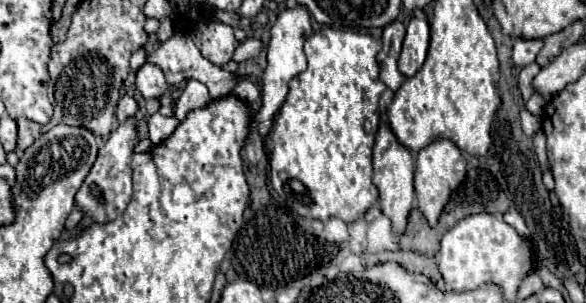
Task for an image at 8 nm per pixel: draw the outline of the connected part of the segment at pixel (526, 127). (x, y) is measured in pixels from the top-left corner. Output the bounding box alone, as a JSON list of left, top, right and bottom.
[521,108,541,136]

